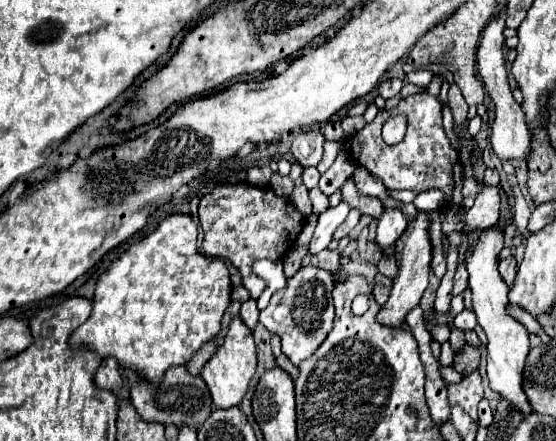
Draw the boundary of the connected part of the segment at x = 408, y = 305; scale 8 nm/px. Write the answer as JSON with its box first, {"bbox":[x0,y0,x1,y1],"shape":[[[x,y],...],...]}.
{"bbox":[376,211,432,327],"shape":[[[418,211],[418,217],[414,223],[410,223],[404,231],[404,235],[396,241],[396,261],[398,261],[398,275],[394,279],[390,299],[380,307],[380,313],[376,315],[376,321],[380,321],[386,327],[404,327],[406,315],[420,305],[422,293],[428,287],[428,273],[430,273],[430,259],[432,259],[432,247],[428,237],[428,215],[424,211]]]}

